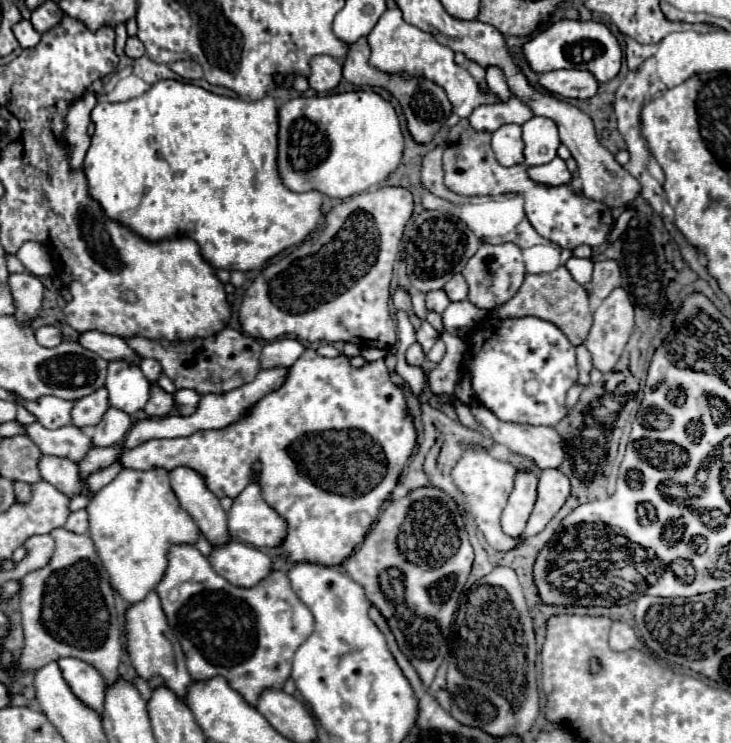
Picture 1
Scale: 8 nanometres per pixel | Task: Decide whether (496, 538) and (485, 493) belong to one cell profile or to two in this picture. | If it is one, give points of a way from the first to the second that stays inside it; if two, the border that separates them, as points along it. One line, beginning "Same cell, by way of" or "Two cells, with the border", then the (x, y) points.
Same cell, by way of (491, 516)

